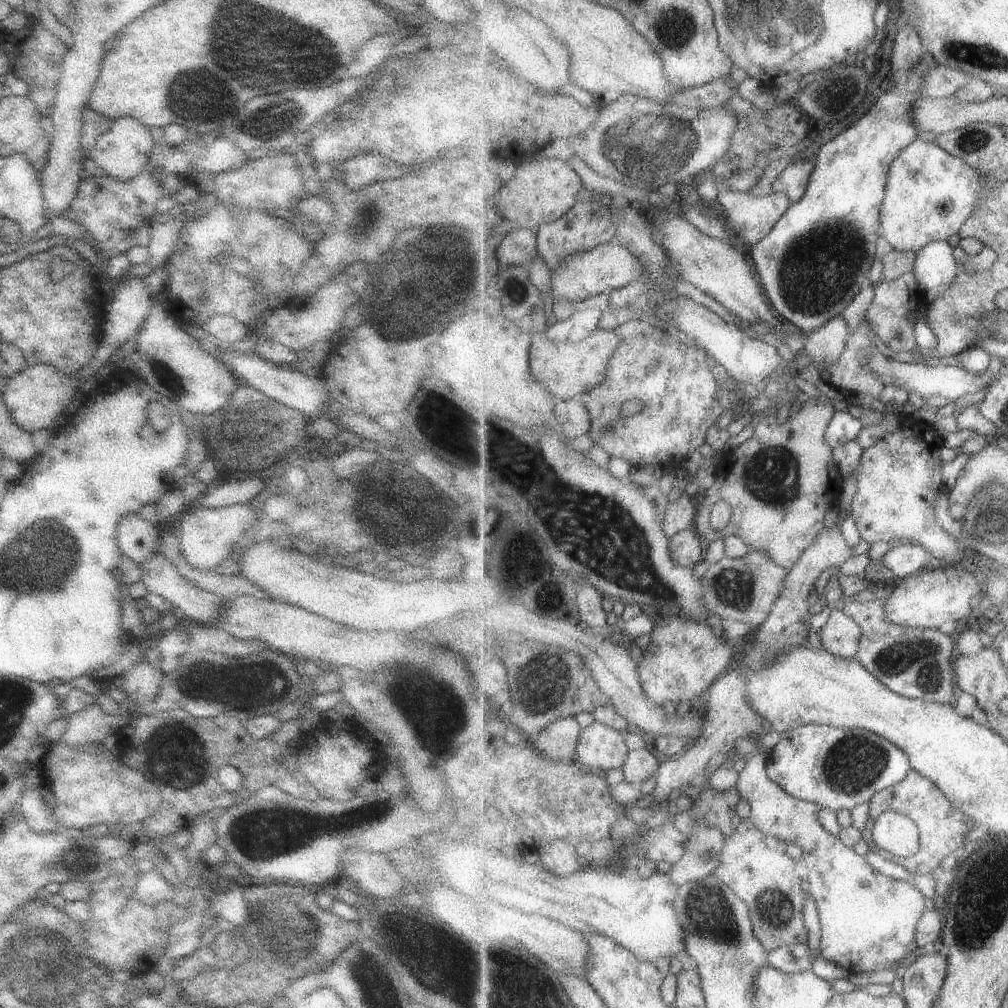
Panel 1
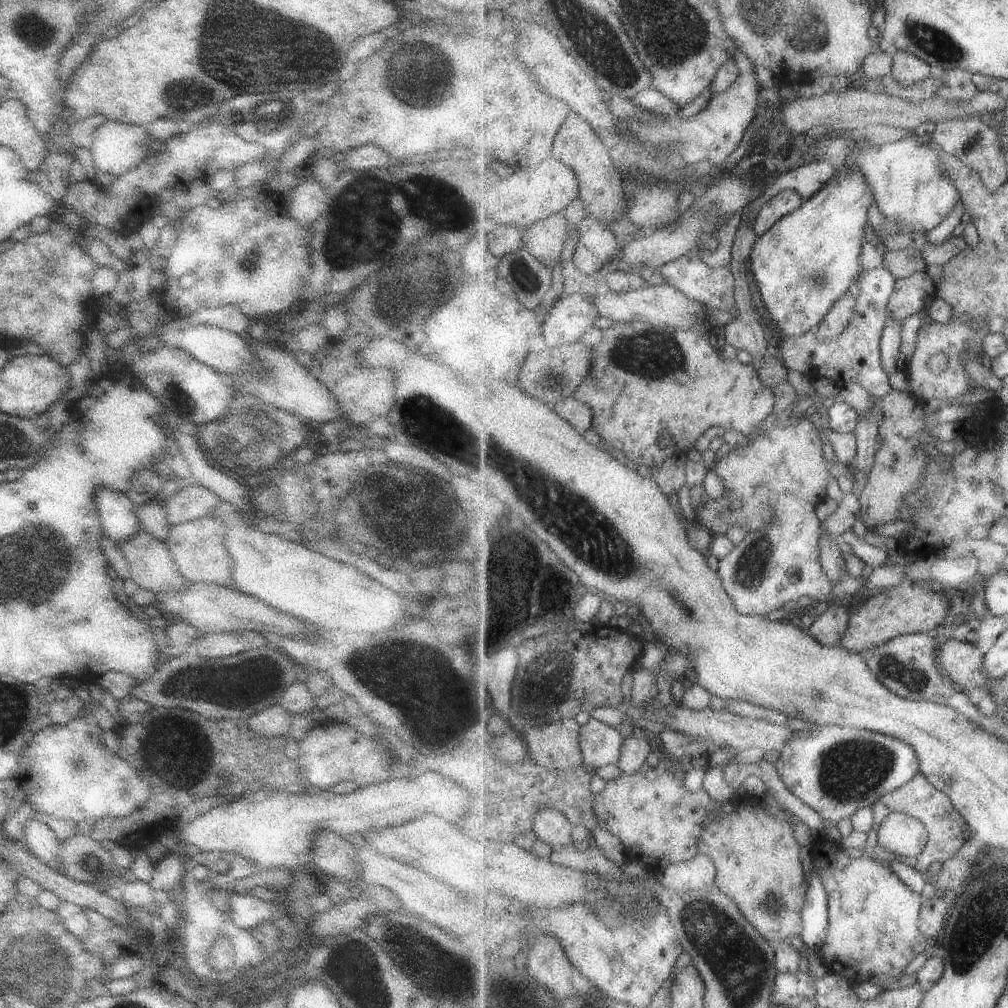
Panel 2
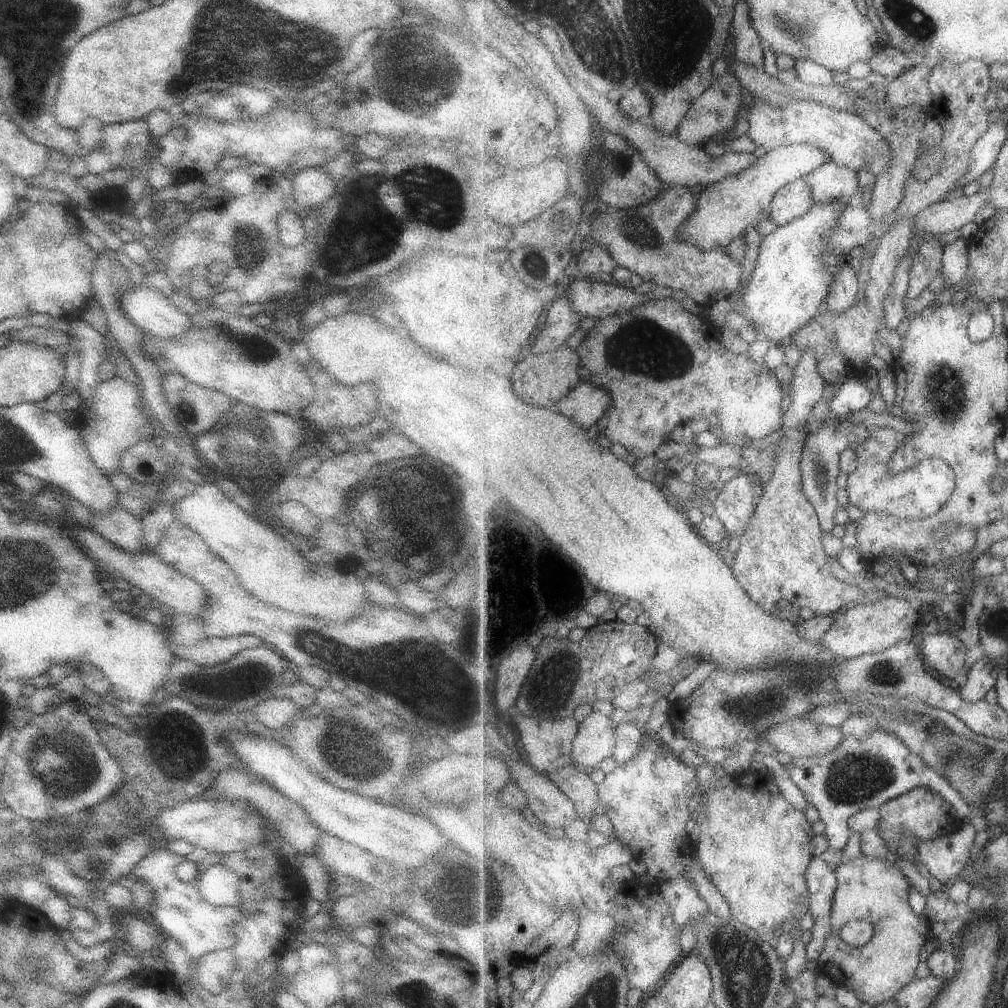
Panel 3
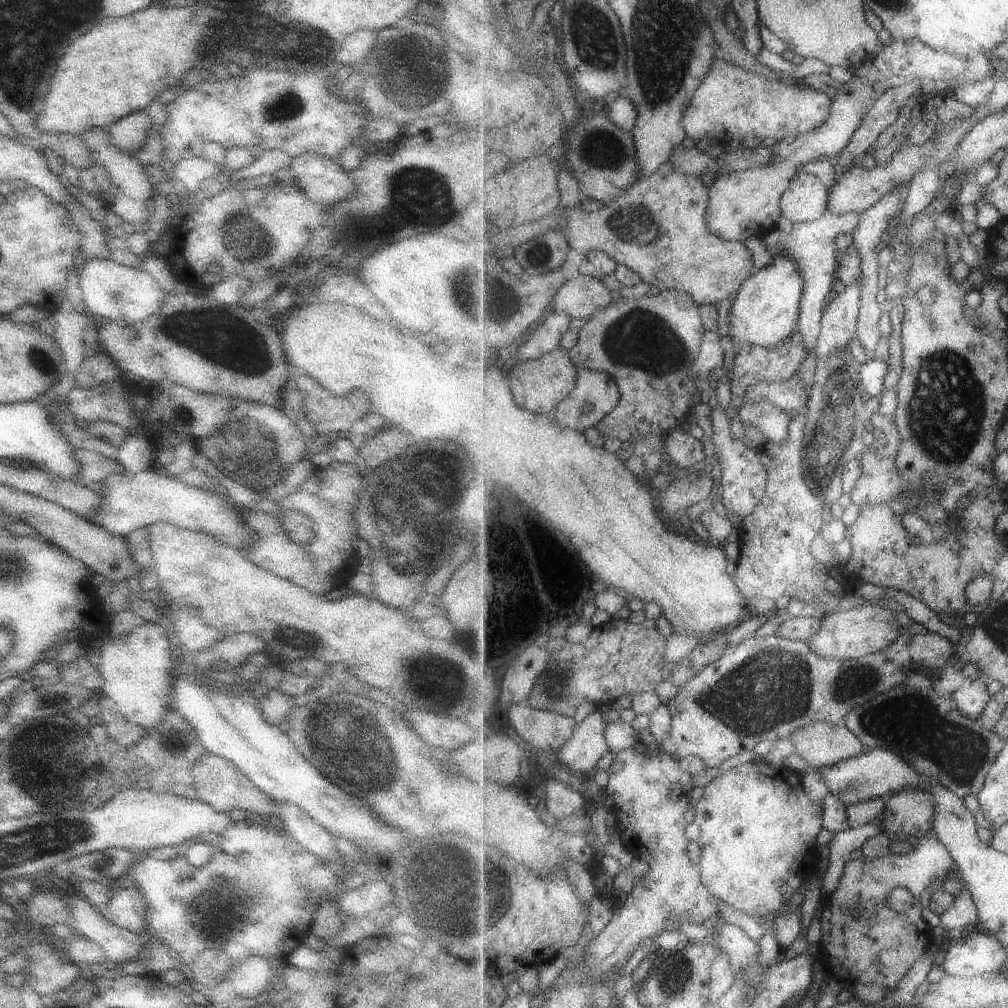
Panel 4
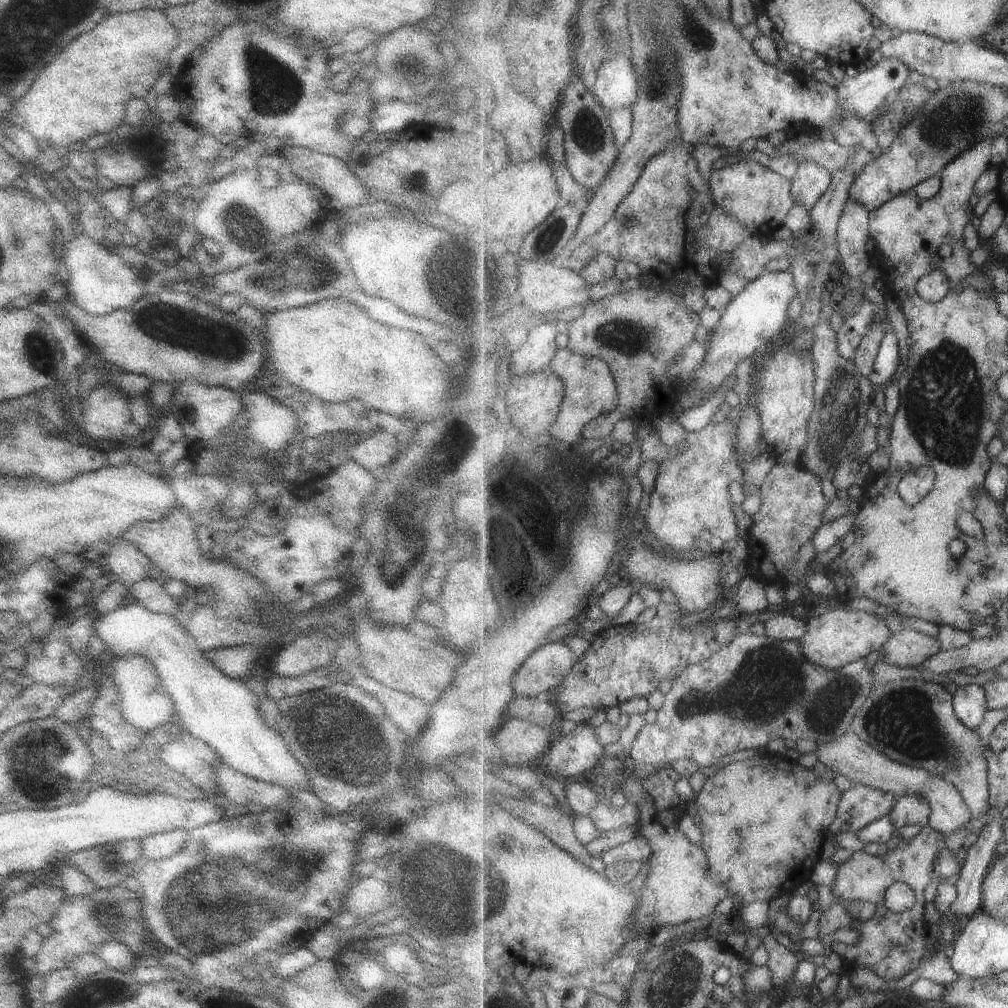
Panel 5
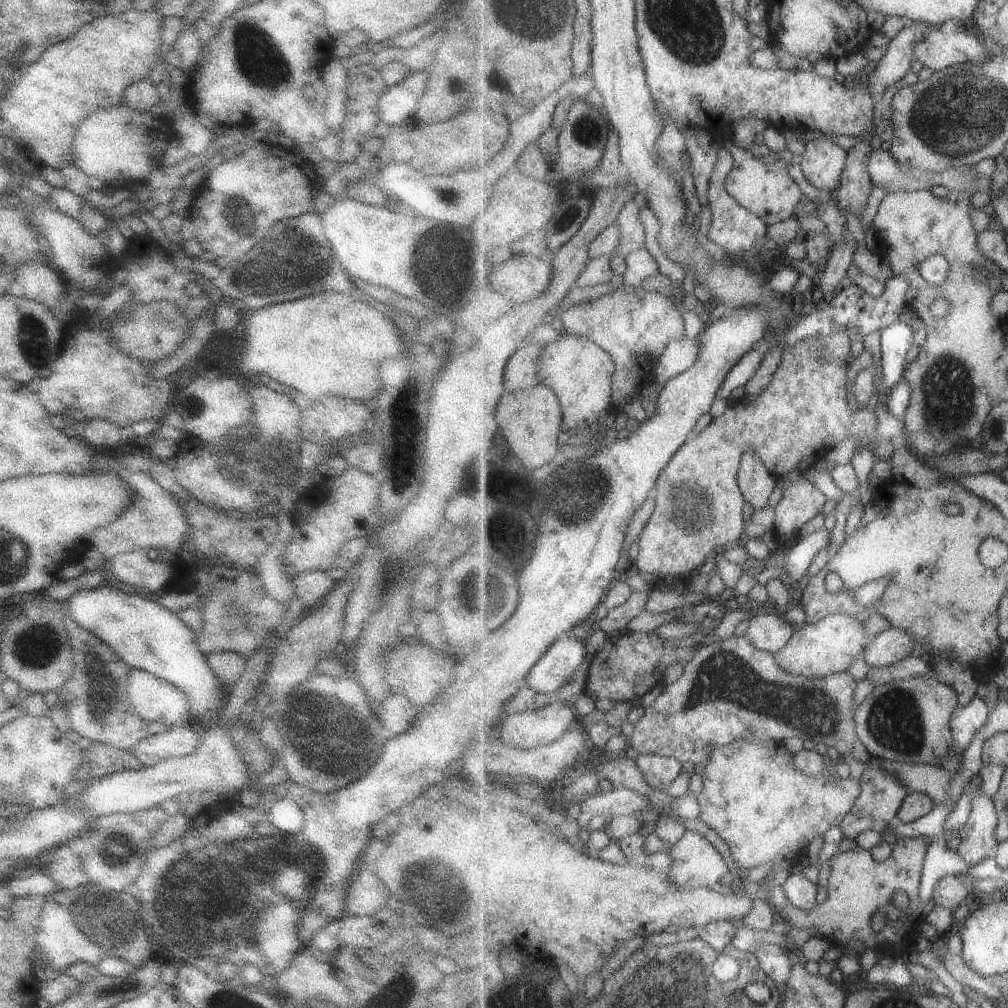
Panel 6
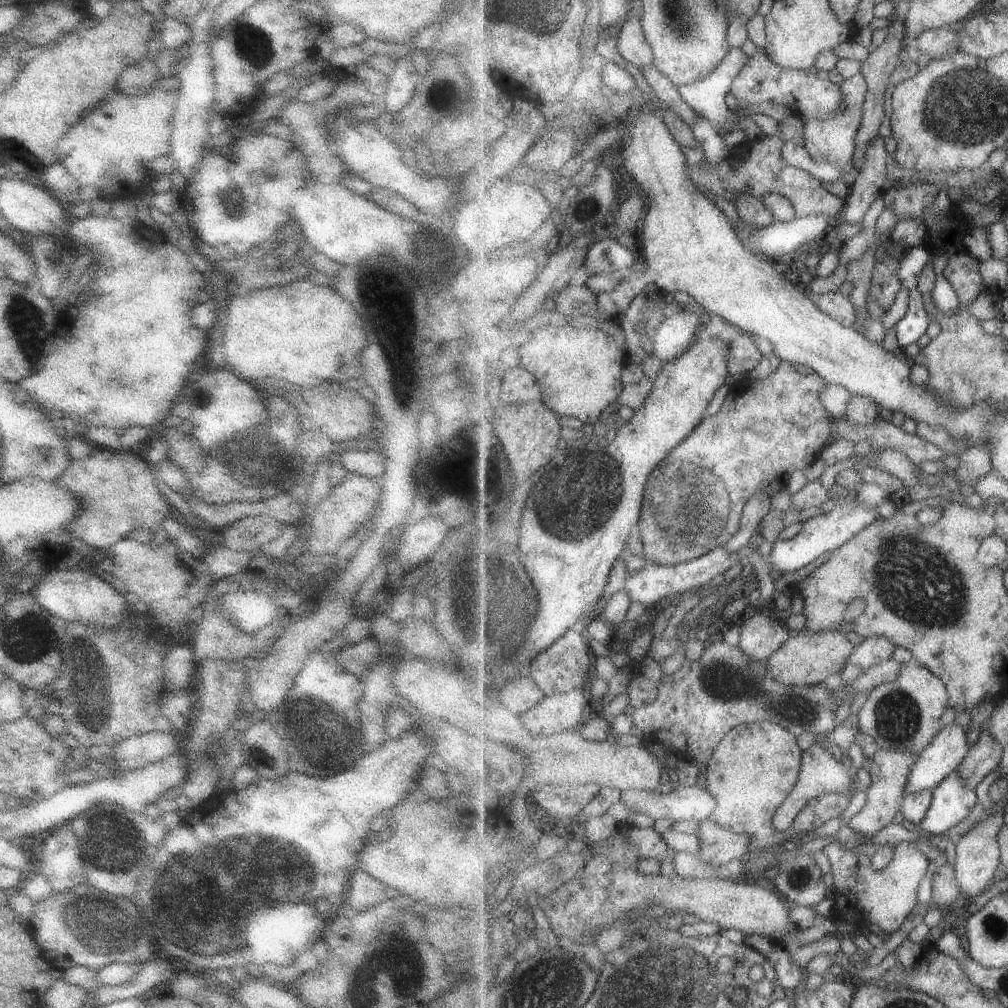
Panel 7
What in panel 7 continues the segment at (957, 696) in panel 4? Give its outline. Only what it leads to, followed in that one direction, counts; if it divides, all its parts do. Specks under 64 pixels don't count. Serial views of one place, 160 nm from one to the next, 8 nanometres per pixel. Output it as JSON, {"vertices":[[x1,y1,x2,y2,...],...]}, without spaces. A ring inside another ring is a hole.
{"vertices":[[956,721,945,725,913,765,904,796,933,789,958,770,971,747,967,730]]}

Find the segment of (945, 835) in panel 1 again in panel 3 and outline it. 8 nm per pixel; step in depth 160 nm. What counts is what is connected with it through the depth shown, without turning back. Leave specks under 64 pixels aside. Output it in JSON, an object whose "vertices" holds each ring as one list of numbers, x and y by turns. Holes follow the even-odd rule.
{"vertices":[[917,787,903,793,901,797,892,798,883,803,879,810,882,811,882,820,876,828,889,844,889,854,907,860,919,859,916,849,919,841,952,834,967,823,967,820,955,812,951,802,947,802,938,792,927,787]]}

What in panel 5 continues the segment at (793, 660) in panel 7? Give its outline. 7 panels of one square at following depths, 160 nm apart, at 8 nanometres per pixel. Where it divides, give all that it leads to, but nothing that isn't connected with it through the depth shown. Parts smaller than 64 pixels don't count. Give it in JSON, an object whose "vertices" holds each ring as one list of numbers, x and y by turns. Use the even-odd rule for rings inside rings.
{"vertices":[[840,604,808,621,807,632,800,638,804,655,815,664,827,669,837,670,842,666,861,661,871,652,875,652,885,645,891,638,891,630,887,624,875,613,865,611,850,611]]}

